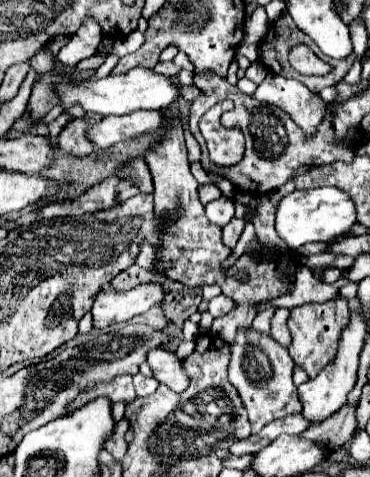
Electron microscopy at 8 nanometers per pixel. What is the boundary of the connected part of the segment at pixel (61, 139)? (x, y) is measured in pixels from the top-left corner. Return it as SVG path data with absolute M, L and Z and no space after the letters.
M86 114L84 120L80 118L74 118L58 136L58 142L56 142L56 148L70 154L70 156L76 156L76 158L84 158L88 154L94 152L94 146L90 146L90 140L86 138L86 130L88 126L94 122L94 120L100 120L102 116L98 114Z

